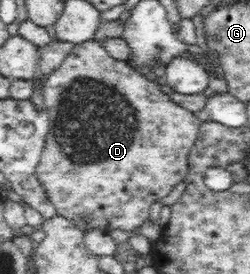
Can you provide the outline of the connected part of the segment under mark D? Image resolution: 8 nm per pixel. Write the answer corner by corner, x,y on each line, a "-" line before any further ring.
96,40
73,47
62,65
48,75
43,95
49,131
35,175
44,186
46,198
58,215
69,218
84,233
95,229
106,231
106,227
127,231
131,251
147,257
151,241
140,233
140,227
148,220
152,204
185,182
189,152
201,127
200,118
172,103
158,84
148,81
124,60
110,57

